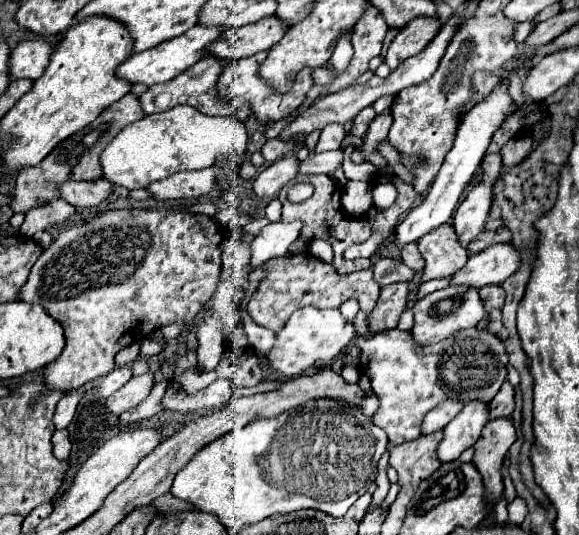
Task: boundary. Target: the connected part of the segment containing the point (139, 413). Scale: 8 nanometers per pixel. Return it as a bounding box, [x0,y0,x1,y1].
[120,381,168,421]

